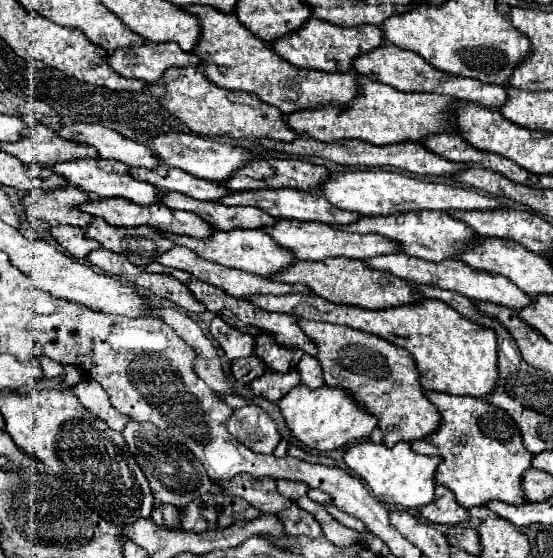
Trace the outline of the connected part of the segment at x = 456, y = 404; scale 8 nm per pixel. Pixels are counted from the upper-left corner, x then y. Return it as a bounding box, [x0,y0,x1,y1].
[413,391,533,509]

